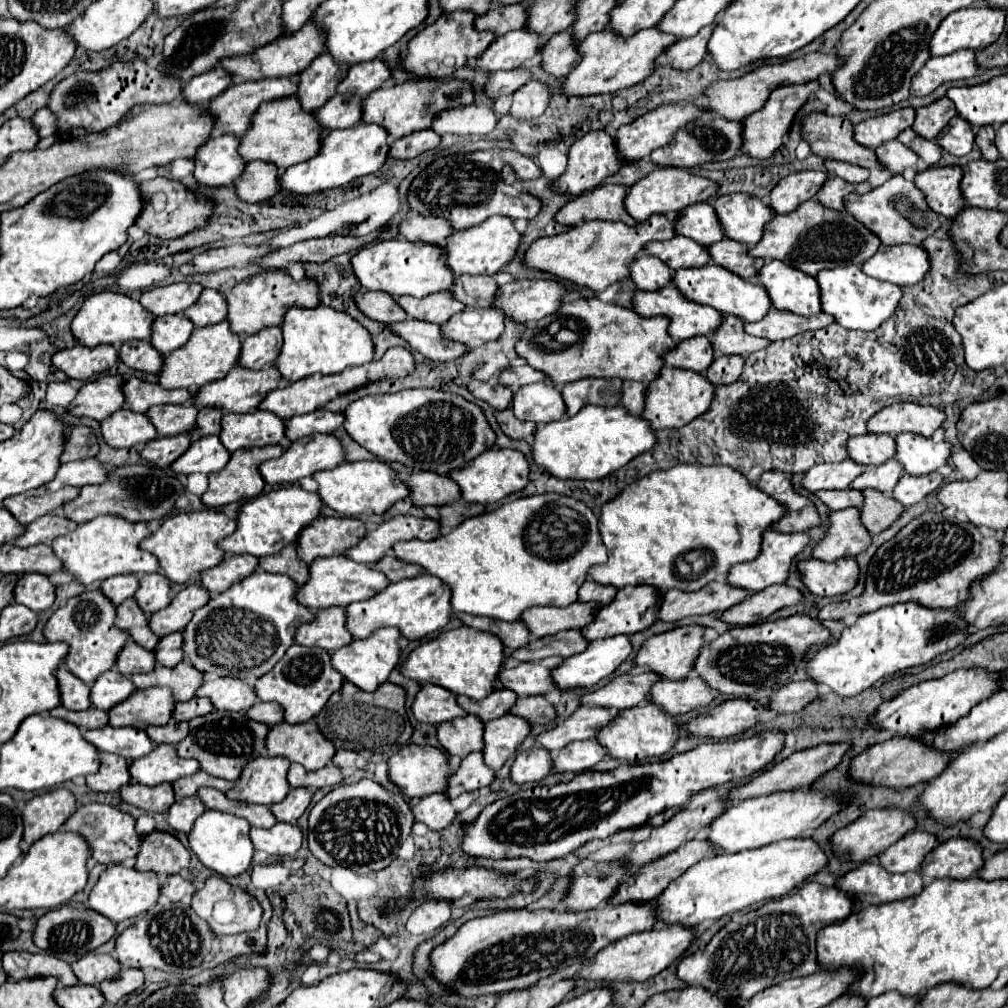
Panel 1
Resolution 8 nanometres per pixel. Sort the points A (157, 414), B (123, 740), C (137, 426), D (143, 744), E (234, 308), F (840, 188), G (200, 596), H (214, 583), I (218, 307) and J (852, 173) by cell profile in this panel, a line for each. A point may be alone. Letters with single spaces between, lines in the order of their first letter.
A
B D
C
E
F
G
H
I
J

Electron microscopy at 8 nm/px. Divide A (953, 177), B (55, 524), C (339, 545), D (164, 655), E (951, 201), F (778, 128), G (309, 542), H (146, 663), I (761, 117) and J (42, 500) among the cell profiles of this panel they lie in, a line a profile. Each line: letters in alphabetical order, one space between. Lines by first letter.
A E
B
C G
D
F I
H
J

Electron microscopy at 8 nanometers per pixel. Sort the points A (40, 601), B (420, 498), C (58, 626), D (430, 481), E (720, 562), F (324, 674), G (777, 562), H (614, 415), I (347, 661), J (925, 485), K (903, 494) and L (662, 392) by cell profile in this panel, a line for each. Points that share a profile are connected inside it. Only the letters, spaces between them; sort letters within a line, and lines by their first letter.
A
B D
C
E
F
G
H
I
J K
L

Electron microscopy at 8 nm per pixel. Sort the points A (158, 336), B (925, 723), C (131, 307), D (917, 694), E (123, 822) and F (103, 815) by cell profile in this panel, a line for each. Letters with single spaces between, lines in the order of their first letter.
A
B D
C
E F

